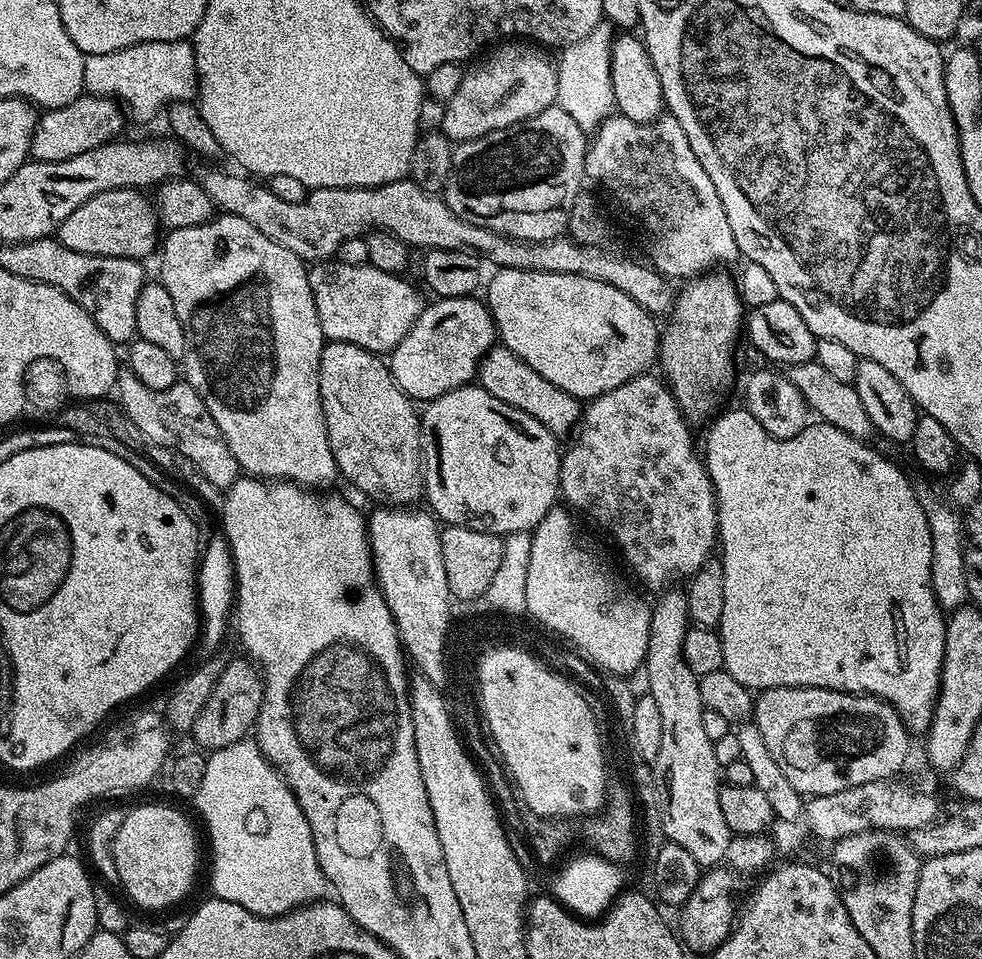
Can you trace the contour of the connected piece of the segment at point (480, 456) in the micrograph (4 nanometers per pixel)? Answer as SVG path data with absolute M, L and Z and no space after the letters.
M465 386L455 388L446 394L442 394L436 400L427 401L426 407L423 409L420 417L420 446L422 449L422 492L428 496L427 507L445 525L457 524L463 528L473 528L474 530L482 530L489 532L495 536L509 536L515 532L531 532L533 528L538 526L538 522L542 522L542 518L546 518L546 514L554 507L557 507L558 497L560 496L560 462L562 459L562 448L559 448L557 437L553 436L550 430L546 430L546 426L542 426L542 422L538 422L534 418L530 418L530 414L522 414L522 410L514 410L514 406L510 406L506 402L502 402L498 398L494 398L494 394L490 394L486 389L479 386Z

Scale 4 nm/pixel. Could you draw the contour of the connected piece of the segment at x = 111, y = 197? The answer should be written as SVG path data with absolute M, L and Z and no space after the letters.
M115 188L102 194L94 194L70 218L66 218L58 229L58 239L70 250L78 250L82 254L95 256L121 256L131 260L143 261L157 251L158 217L153 201L148 200L143 191L135 188Z

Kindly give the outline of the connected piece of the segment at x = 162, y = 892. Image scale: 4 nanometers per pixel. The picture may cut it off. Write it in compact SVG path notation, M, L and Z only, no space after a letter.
M164 804L129 807L112 843L112 853L118 884L144 908L168 908L192 888L196 876L196 832L176 808Z

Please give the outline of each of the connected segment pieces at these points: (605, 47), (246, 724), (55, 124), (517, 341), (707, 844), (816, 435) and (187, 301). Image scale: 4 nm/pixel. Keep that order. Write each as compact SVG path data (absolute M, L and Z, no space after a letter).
M601 22L593 32L586 34L582 42L574 42L559 53L558 70L558 107L566 110L574 122L586 134L595 133L603 120L613 115L616 99L610 82L610 58L614 39L613 25Z
M229 659L225 663L224 673L218 678L210 698L206 698L206 706L202 706L202 714L198 714L190 730L190 736L201 744L197 744L201 749L225 748L245 739L256 727L256 719L264 697L264 677L251 659L243 659Z
M91 94L79 96L77 100L61 108L47 109L36 121L36 129L32 135L31 159L58 162L74 158L78 154L86 154L86 150L94 150L94 146L111 144L124 128L126 116L120 110L121 105L115 99Z
M513 268L493 273L486 303L496 323L499 343L566 394L591 402L635 376L645 375L651 369L648 367L657 363L657 321L622 290L578 274Z
M668 590L657 604L651 605L648 652L643 666L650 673L649 695L658 702L662 717L662 743L658 758L652 767L651 779L664 807L664 832L671 843L686 850L686 854L699 866L716 866L724 860L726 846L733 832L722 818L720 790L722 769L714 758L712 739L702 727L704 703L700 693L700 677L684 661L684 639L690 627L684 592Z
M747 407L732 408L729 412L721 411L719 415L711 421L712 425L708 428L708 441L702 444L702 456L706 461L708 477L712 480L712 489L716 492L716 518L718 521L718 548L724 551L722 563L724 566L724 593L726 602L722 602L722 618L718 625L720 641L722 642L722 654L724 655L724 671L734 674L738 682L745 684L747 688L753 690L763 690L766 688L829 688L835 692L855 692L857 694L867 694L869 696L878 696L886 703L892 704L897 712L900 713L904 727L909 733L920 734L927 733L928 727L932 724L932 711L936 708L936 695L940 693L940 667L944 661L944 626L945 617L942 615L942 609L936 600L935 591L932 589L931 570L932 570L932 544L931 532L928 529L926 514L923 507L919 505L918 498L915 496L913 481L904 477L904 472L896 464L891 464L884 456L879 456L874 449L865 441L855 440L850 434L838 430L834 426L823 422L809 423L808 427L803 428L794 438L789 440L776 440L750 414Z
M227 214L217 215L215 218L208 220L202 226L186 226L185 228L173 228L167 233L168 237L163 237L162 247L159 249L160 256L160 276L159 283L170 294L170 299L174 301L174 310L178 310L178 322L182 322L182 330L186 334L186 350L182 361L183 379L196 391L202 398L202 402L206 402L206 410L210 410L210 418L214 418L214 422L218 422L218 430L222 430L222 438L226 438L226 446L230 446L230 454L234 454L234 458L240 463L241 469L245 473L257 478L263 478L269 482L274 480L287 480L293 484L299 484L308 488L320 488L322 484L328 484L332 479L337 479L336 463L334 462L334 454L330 450L330 438L326 434L326 422L324 421L324 411L322 410L322 402L320 401L320 359L322 358L322 350L326 343L324 331L318 322L318 310L314 306L314 294L310 290L310 282L308 281L308 268L305 261L295 256L290 250L286 250L286 246L278 246L278 242L274 242L270 238L266 238L266 234L262 234L262 230L254 230L254 226L250 226L250 222L246 222L246 218L238 218Z

